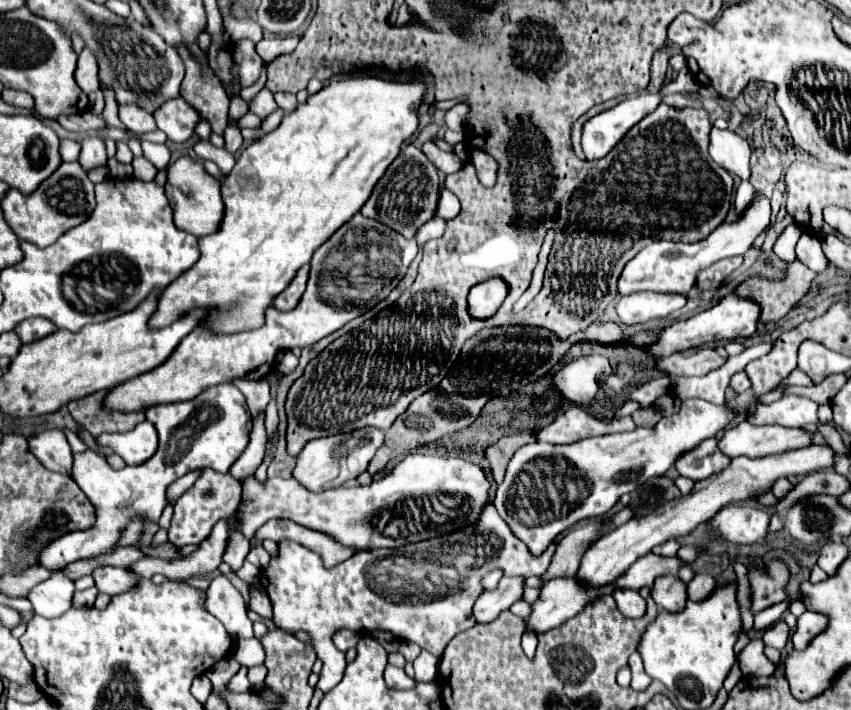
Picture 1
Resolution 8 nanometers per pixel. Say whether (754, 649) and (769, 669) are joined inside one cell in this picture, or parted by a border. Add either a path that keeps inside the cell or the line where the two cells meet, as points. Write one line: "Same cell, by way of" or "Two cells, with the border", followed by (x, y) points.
Same cell, by way of (767, 668)

